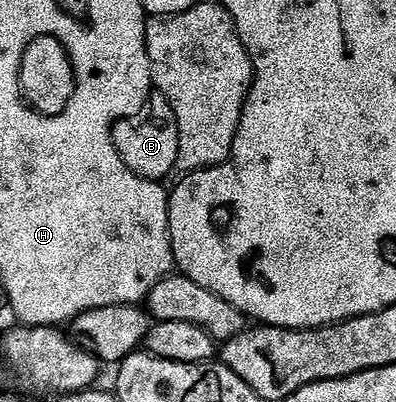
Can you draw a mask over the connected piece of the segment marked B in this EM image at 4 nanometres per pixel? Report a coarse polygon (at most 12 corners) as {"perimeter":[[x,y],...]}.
{"perimeter":[[150,94],[144,116],[119,121],[113,147],[128,170],[161,182],[176,171],[179,124]]}

